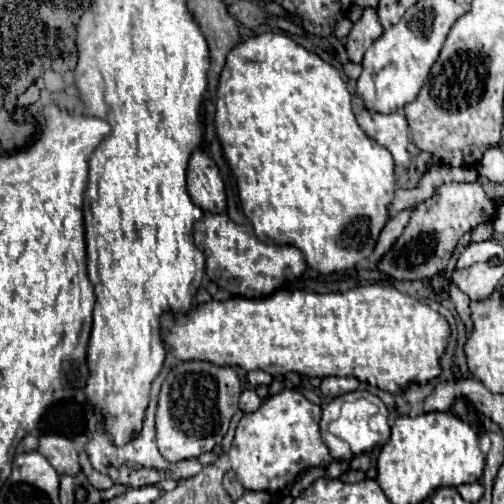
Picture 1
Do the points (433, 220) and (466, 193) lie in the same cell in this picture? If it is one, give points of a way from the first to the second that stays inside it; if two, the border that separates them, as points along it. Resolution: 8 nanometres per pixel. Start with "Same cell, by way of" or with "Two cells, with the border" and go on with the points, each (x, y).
Same cell, by way of (454, 209)

